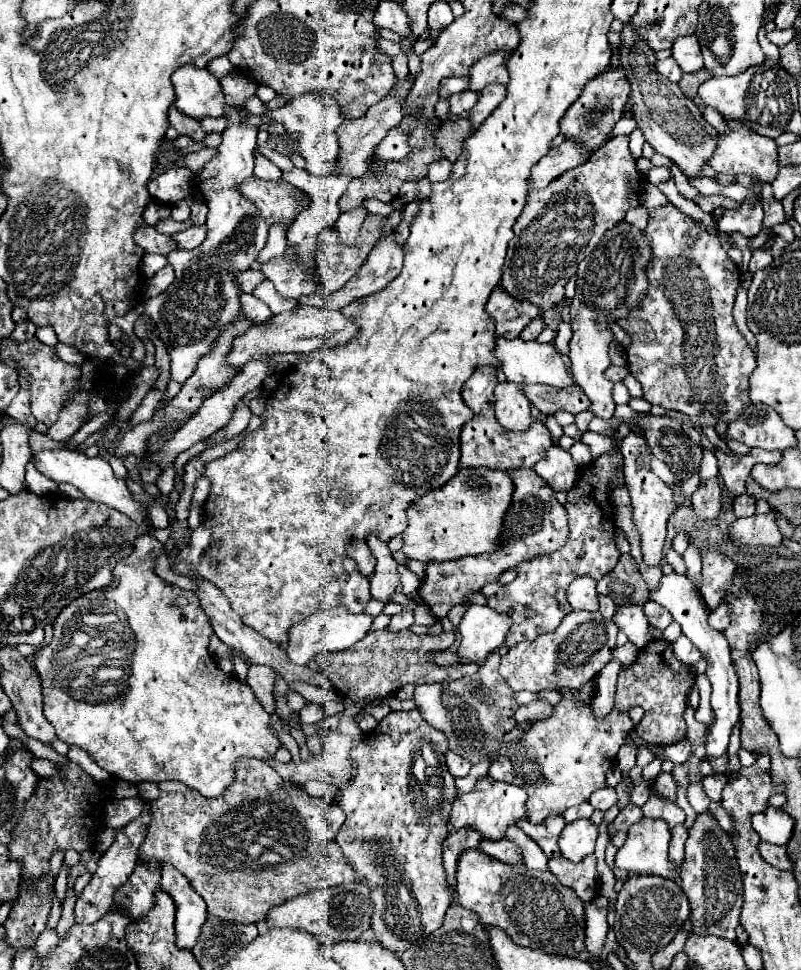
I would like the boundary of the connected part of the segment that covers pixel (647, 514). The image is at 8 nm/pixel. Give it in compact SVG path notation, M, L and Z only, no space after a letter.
M629 433L621 439L621 455L623 455L623 473L625 483L631 495L633 521L641 535L641 553L645 565L659 565L663 557L663 541L667 533L667 521L675 511L675 491L665 485L649 467L649 447L647 441L635 433Z

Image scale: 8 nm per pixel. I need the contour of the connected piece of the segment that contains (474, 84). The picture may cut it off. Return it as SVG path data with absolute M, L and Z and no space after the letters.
M491 53L489 57L483 57L479 59L473 67L471 67L471 73L469 73L469 91L483 91L485 85L489 83L499 83L499 85L505 85L509 81L509 73L507 69L503 69L505 65L505 59L509 57L511 53Z

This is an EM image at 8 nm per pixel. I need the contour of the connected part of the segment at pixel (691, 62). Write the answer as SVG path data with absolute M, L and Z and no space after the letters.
M695 35L689 37L677 37L673 47L671 47L673 59L679 63L683 73L693 73L703 69L703 57L701 57L701 47Z

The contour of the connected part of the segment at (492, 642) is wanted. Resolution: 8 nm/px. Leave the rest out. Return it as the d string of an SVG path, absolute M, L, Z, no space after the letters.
M471 605L461 623L461 643L457 647L459 659L483 663L487 655L497 651L505 643L505 635L511 627L511 617L497 613L495 609L483 605Z

